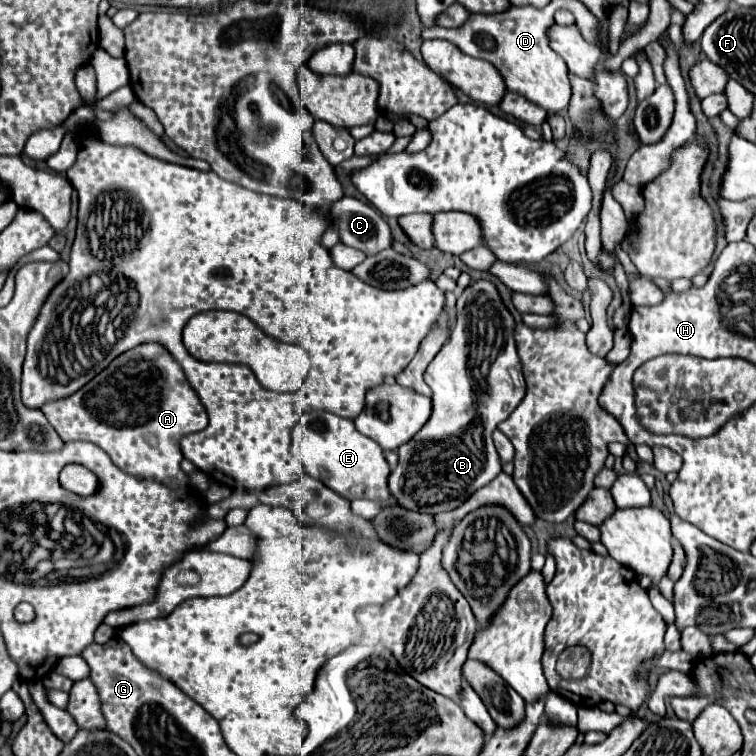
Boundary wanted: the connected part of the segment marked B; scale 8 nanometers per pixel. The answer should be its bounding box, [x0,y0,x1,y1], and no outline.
[389,279,525,513]

